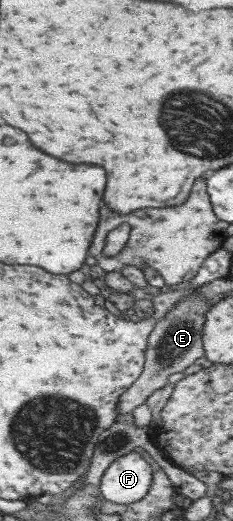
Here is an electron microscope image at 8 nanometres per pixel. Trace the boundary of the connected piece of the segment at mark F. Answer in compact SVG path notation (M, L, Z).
M133 451L112 463L101 482L102 498L115 503L132 504L141 501L153 486L153 465L145 461L143 452Z

